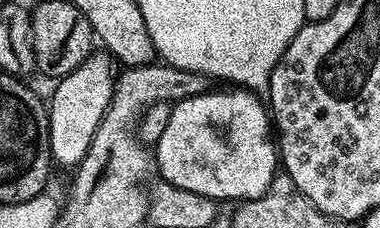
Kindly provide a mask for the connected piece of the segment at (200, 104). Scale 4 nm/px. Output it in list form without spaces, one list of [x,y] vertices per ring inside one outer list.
[[[243,87],[229,89],[229,93],[209,91],[172,105],[170,123],[166,123],[162,139],[158,139],[154,146],[154,165],[160,168],[159,176],[174,187],[194,191],[220,203],[243,203],[261,197],[270,187],[278,172],[278,145],[274,140],[274,129],[265,102],[255,92]]]

